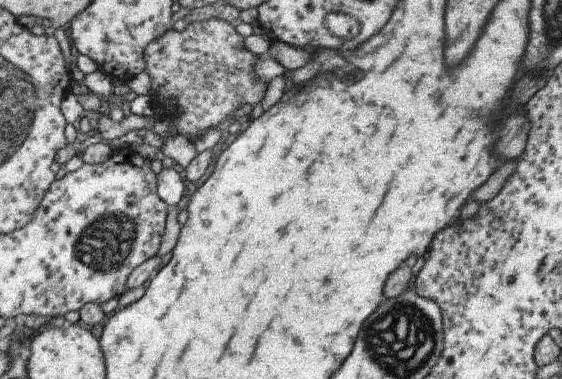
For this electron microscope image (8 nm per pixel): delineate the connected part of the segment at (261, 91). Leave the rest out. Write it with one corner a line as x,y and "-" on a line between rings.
210,18
207,21
187,24
182,31
170,29
153,40
144,51
145,71
151,76
151,89
154,110
172,117
177,135
186,135
195,139
196,134
214,128
225,126
231,121
232,114
244,104
262,102
268,83
254,75
254,64
257,56
245,47
242,37
230,22
220,18

